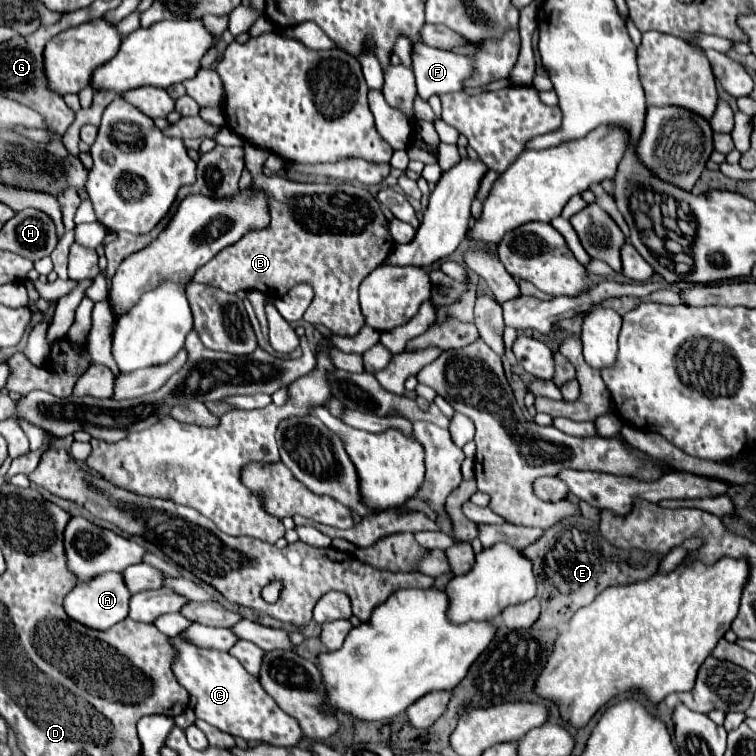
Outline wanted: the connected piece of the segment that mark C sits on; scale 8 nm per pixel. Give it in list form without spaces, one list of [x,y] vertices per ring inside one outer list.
[[[181,637],[173,639],[177,657],[173,661],[173,675],[189,691],[195,701],[195,717],[209,725],[241,737],[247,743],[267,743],[277,747],[293,747],[303,739],[303,731],[291,715],[279,709],[279,705],[265,693],[259,679],[249,675],[241,663],[217,649],[203,649],[191,643],[183,643]]]

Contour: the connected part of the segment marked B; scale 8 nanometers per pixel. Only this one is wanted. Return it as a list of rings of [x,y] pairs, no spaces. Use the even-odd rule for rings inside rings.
[[[243,145],[243,161],[245,167],[253,173],[253,189],[265,191],[269,197],[271,207],[271,227],[253,231],[245,235],[237,245],[227,247],[219,255],[215,255],[209,263],[205,263],[195,275],[195,283],[211,285],[217,289],[223,289],[227,293],[243,291],[261,291],[269,299],[283,297],[291,287],[297,283],[311,283],[315,289],[315,297],[305,311],[303,319],[311,325],[325,325],[335,335],[357,335],[361,327],[365,325],[365,317],[359,307],[359,285],[361,281],[381,267],[387,259],[387,247],[391,247],[393,237],[389,233],[389,223],[381,211],[381,203],[365,189],[365,185],[359,183],[297,183],[289,181],[285,177],[265,177],[261,175],[263,163],[267,159],[267,151],[257,145]]]

